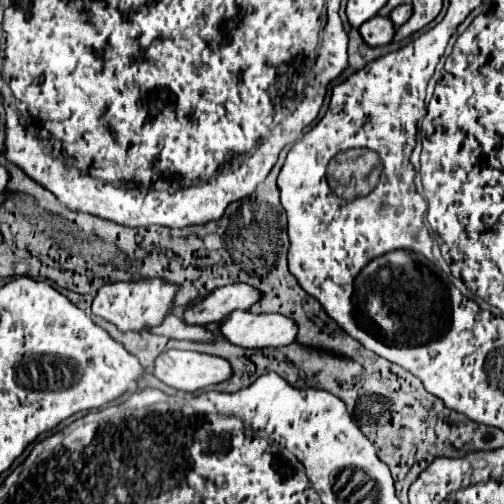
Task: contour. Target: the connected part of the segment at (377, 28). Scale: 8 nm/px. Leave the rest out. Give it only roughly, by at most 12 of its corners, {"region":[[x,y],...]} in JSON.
{"region":[[373,16],[359,28],[369,46],[393,40],[395,26],[389,18]]}

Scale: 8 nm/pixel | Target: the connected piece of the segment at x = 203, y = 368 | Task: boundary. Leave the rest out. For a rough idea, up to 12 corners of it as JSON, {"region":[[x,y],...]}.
{"region":[[171,350],[151,374],[197,392],[231,378],[217,356]]}

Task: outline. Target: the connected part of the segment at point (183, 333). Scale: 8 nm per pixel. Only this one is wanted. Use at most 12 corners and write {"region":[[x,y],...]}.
{"region":[[167,314],[151,332],[177,340],[211,340],[205,328],[189,328]]}

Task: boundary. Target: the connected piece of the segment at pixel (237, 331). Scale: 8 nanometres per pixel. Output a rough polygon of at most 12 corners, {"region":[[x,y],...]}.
{"region":[[235,310],[219,330],[241,348],[295,342],[279,314]]}

